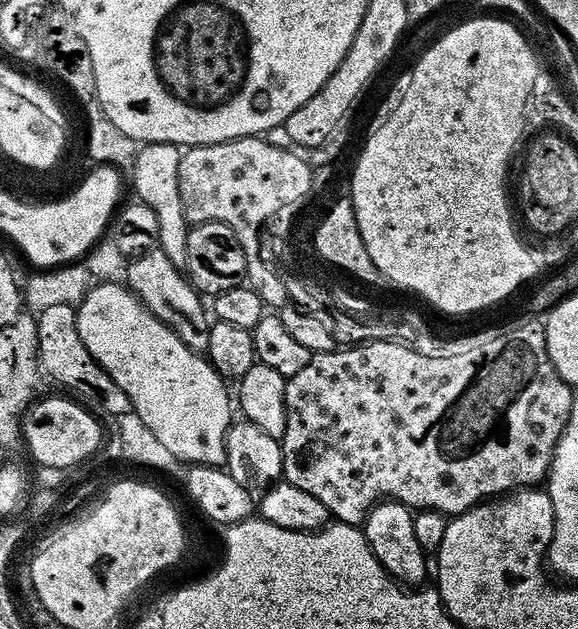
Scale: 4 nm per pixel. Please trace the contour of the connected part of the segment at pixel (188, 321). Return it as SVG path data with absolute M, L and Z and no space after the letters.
M154 247L146 254L133 256L128 260L126 286L131 292L135 292L137 298L146 306L146 310L150 310L150 314L154 314L158 322L174 330L174 334L178 334L178 338L182 338L182 342L186 342L190 350L207 353L212 325L209 309L191 280L178 266L170 262L161 248Z

